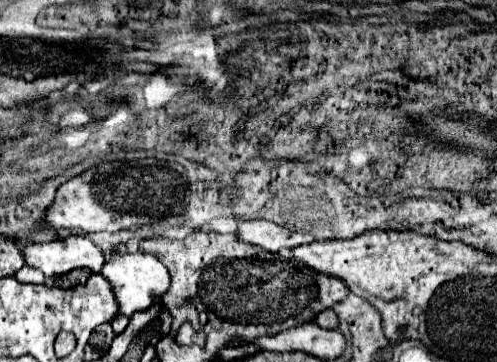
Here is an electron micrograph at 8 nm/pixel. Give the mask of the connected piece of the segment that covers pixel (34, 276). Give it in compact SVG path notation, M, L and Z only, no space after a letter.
M26 265L16 273L16 279L20 279L22 283L44 283L42 271L34 271L34 267L26 267Z

